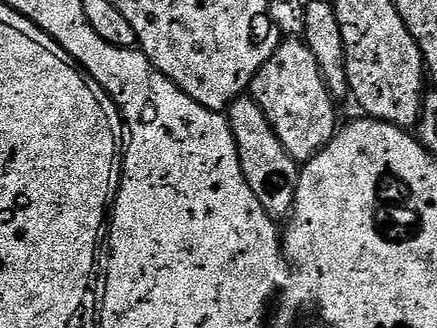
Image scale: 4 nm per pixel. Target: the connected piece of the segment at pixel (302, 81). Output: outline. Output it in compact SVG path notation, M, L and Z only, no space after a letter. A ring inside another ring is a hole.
M289 37L278 43L275 53L255 73L251 84L251 97L263 109L267 121L275 129L283 149L299 165L304 165L319 154L332 141L339 130L337 111L333 108L334 96L330 95L319 73L319 61L305 42L297 37Z

